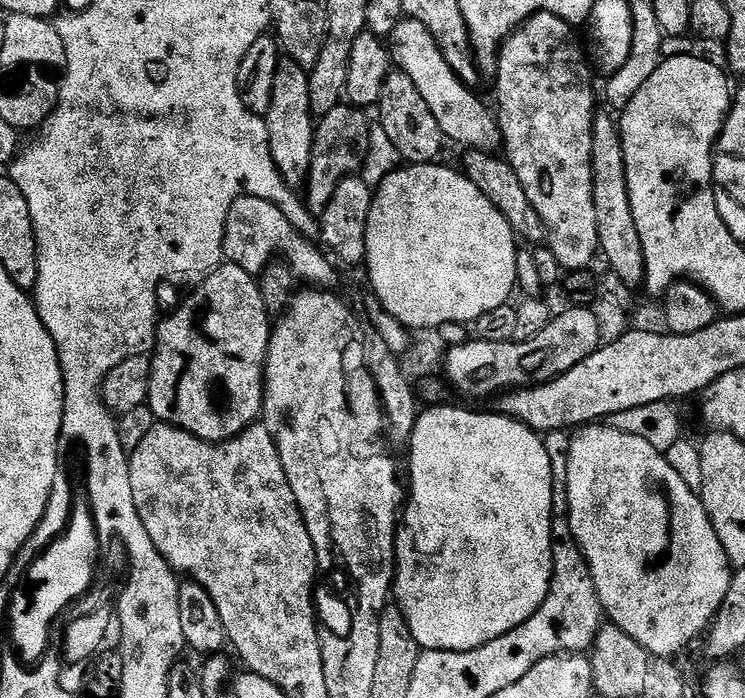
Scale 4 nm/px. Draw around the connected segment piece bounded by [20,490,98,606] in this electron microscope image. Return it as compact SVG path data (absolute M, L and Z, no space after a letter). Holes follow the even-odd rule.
M72 490L68 492L67 498L70 500L70 514L68 515L66 535L59 541L59 544L61 543L60 552L56 546L49 547L39 563L28 570L28 573L20 580L22 587L33 588L36 591L38 599L53 600L52 604L56 606L67 606L70 602L70 596L76 596L78 592L82 592L84 586L88 584L90 570L94 570L92 554L96 548L96 540L92 534L94 522L90 516L94 510L98 510L95 507L96 497L92 494L86 494L82 490ZM64 580L68 581L64 584Z

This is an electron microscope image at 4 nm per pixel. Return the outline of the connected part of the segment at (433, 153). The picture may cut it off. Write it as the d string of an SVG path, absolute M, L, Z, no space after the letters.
M394 70L389 73L380 94L378 111L380 111L380 120L378 120L380 127L386 130L390 142L398 148L405 163L429 164L439 157L437 155L446 142L444 135L441 134L441 127L431 113L430 106L427 106L426 100L418 92L417 86L404 72Z

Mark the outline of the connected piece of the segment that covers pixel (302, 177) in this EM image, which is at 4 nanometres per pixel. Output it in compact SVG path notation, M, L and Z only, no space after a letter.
M280 59L278 70L274 74L274 94L270 98L270 110L266 117L272 161L284 183L293 190L303 189L308 183L308 167L316 133L310 106L308 74L309 69L298 66L298 62Z

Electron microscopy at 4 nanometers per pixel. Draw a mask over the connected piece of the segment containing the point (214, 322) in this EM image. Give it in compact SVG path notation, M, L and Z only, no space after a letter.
M224 262L201 280L204 281L165 320L163 317L159 321L154 351L150 356L152 373L147 403L157 421L173 424L175 428L194 434L199 440L220 444L223 440L233 440L261 419L264 410L264 362L268 358L272 328L257 277L253 273Z

